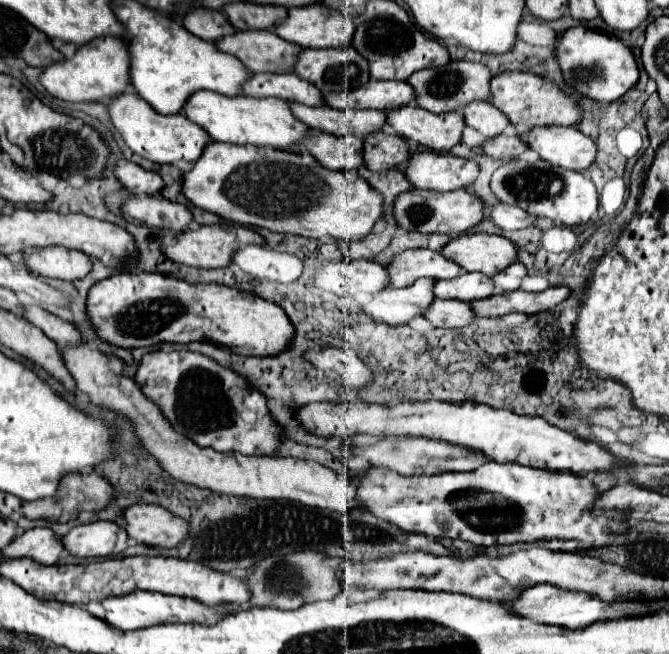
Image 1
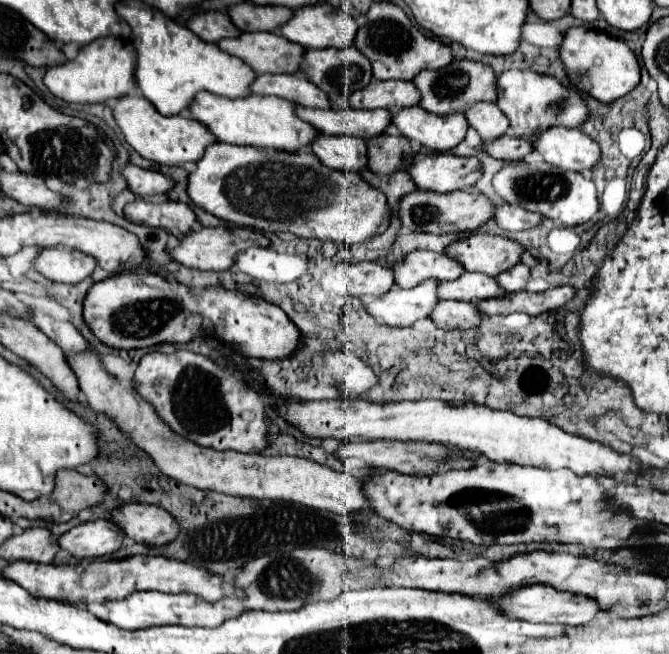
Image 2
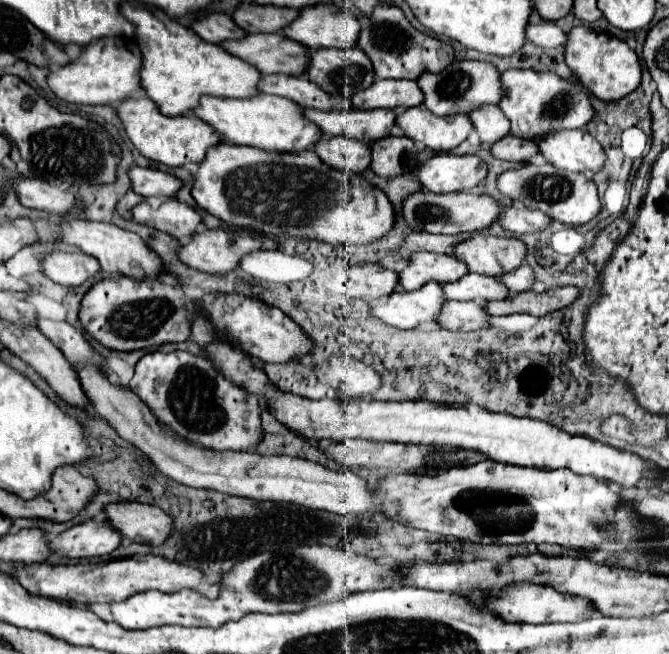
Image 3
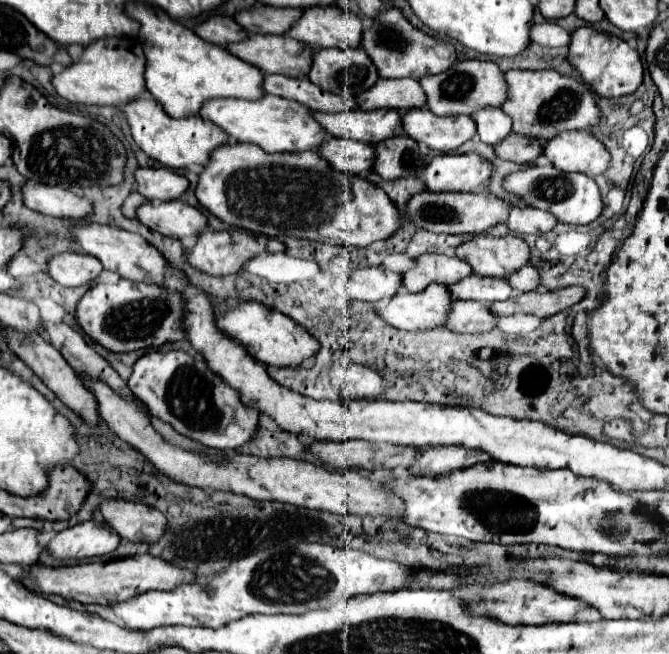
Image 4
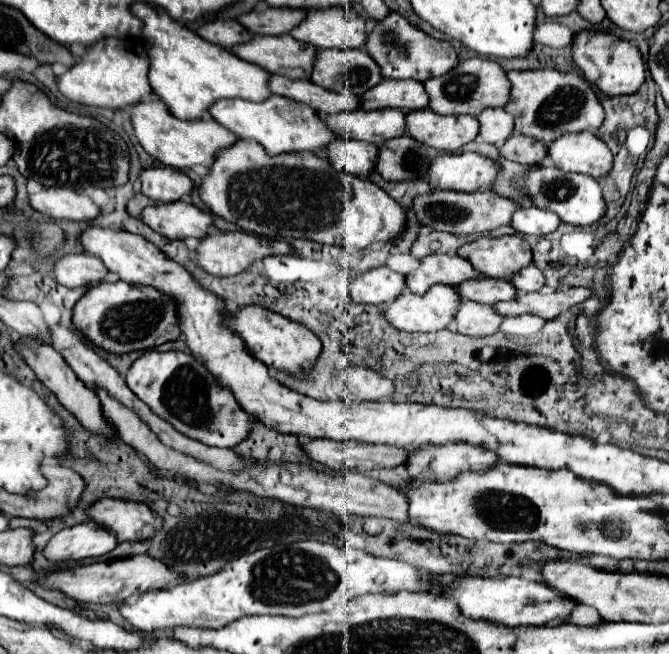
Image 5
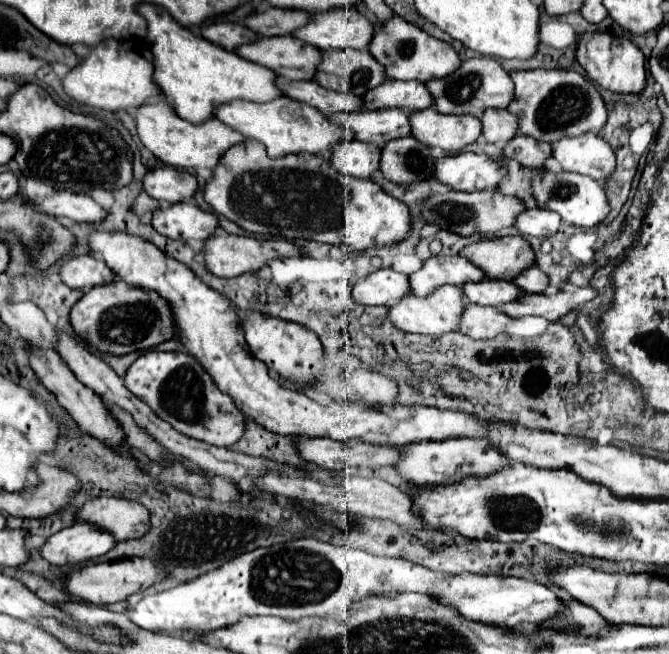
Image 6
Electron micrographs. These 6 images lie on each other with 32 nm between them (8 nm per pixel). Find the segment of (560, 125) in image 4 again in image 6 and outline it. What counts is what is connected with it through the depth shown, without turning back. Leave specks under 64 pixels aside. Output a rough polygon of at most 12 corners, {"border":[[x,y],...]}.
{"border":[[576,70],[512,72],[520,134],[600,132],[608,110]]}

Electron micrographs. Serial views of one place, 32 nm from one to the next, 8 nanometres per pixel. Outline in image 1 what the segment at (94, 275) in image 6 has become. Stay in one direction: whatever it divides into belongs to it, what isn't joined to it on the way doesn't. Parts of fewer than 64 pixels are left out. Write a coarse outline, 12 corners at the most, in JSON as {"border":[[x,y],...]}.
{"border":[[64,246],[38,248],[28,266],[46,278],[74,282],[92,258]]}

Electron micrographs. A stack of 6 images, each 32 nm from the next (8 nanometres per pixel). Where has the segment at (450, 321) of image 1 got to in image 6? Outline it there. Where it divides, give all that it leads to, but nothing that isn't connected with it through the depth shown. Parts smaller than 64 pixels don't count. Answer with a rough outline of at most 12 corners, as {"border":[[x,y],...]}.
{"border":[[468,304],[458,330],[488,340],[512,318],[498,308]]}

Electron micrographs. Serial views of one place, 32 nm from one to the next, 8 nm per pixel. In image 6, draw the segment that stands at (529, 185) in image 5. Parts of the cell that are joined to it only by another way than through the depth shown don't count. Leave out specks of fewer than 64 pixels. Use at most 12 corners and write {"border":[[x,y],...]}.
{"border":[[544,170],[534,178],[540,208],[592,228],[610,214],[590,176]]}

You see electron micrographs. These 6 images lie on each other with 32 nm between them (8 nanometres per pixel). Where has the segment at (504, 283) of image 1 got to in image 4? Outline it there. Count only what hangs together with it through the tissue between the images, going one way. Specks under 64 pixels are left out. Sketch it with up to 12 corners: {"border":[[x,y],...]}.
{"border":[[524,266],[508,278],[516,292],[530,292],[540,286],[534,266]]}

